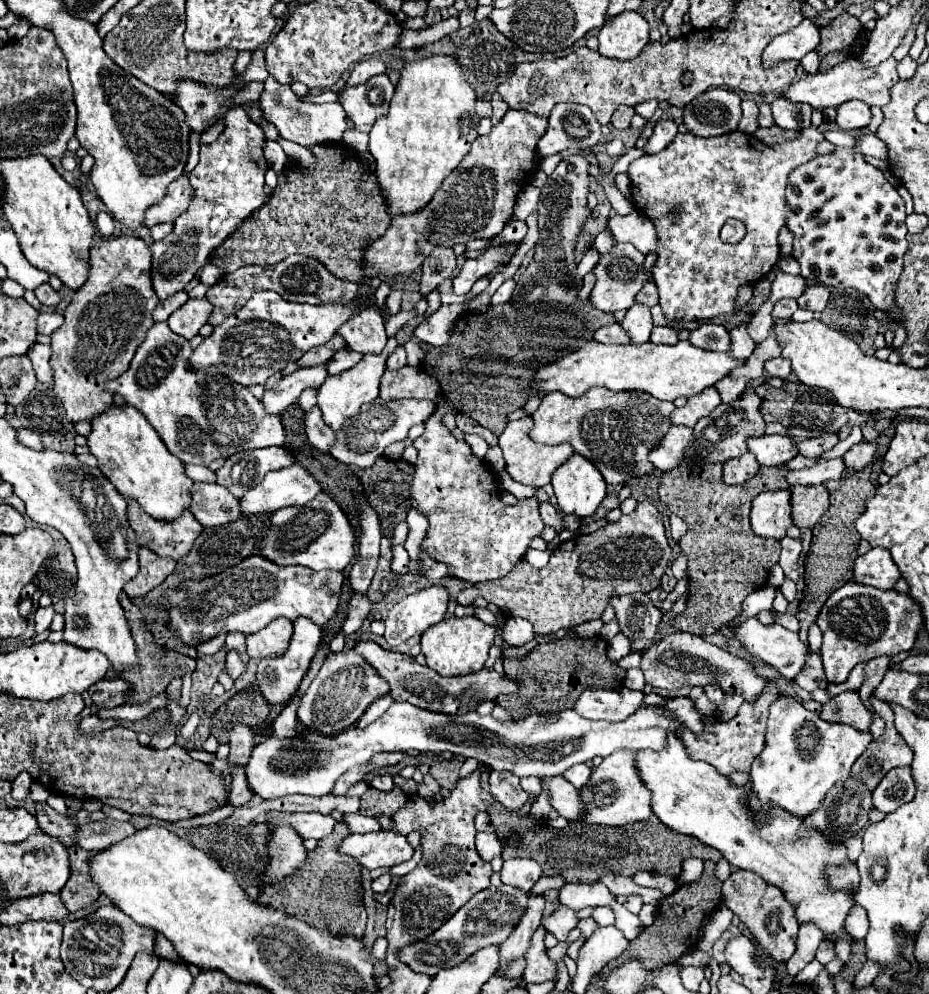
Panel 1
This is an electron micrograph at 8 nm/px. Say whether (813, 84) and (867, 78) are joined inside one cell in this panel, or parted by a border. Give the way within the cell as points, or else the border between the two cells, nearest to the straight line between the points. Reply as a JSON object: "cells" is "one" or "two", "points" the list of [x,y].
{"cells":"one","points":[[840,77]]}

